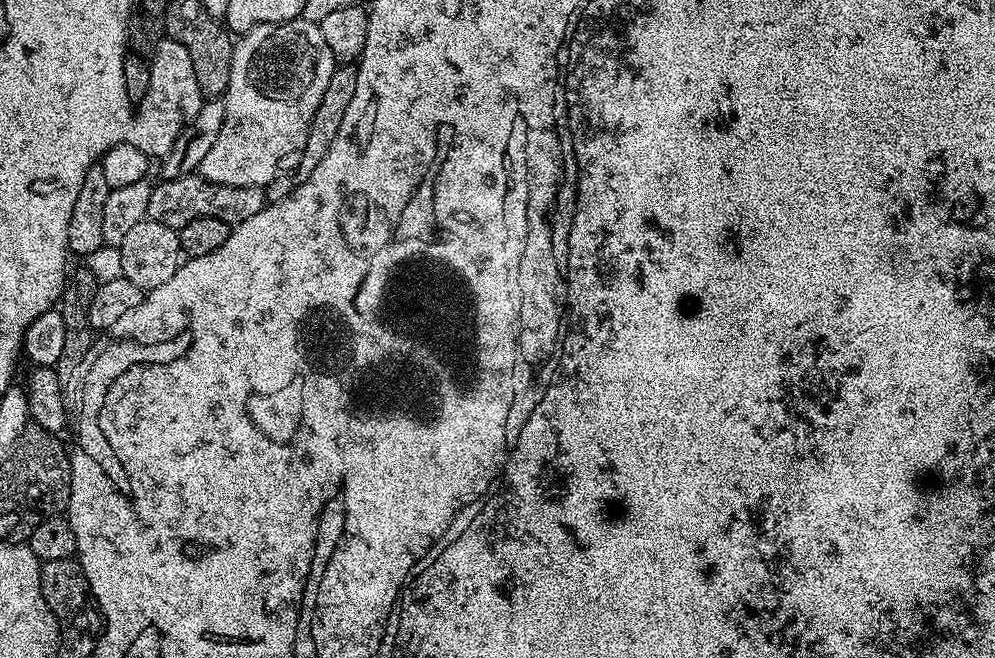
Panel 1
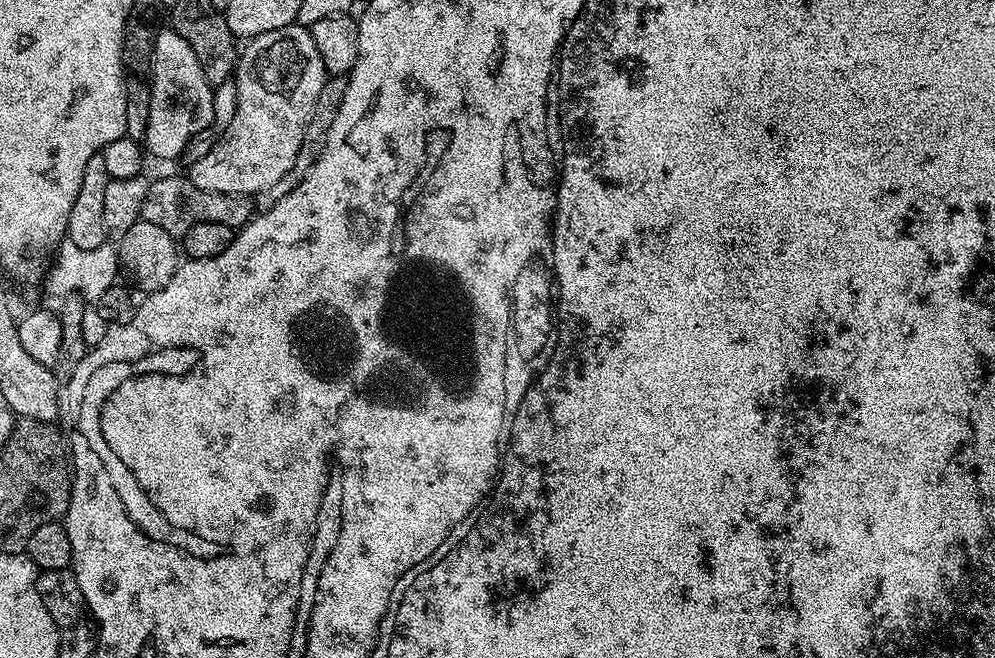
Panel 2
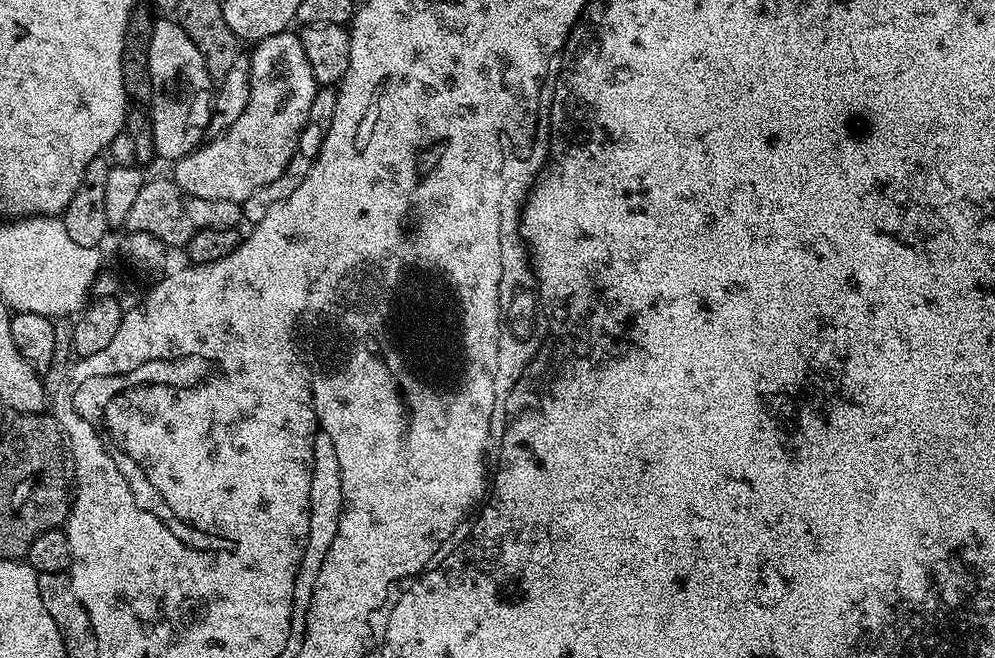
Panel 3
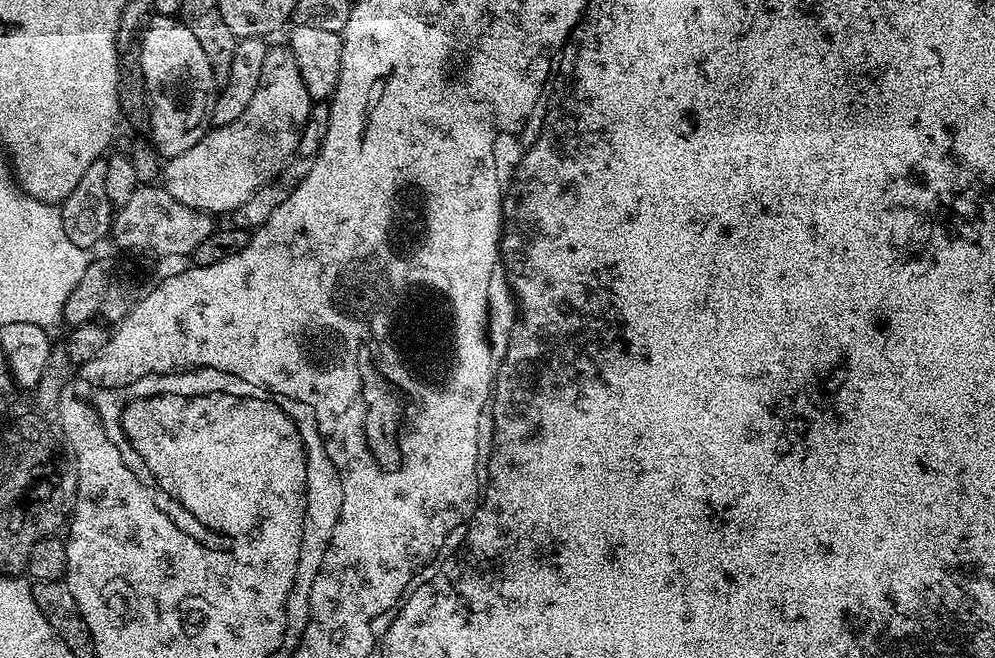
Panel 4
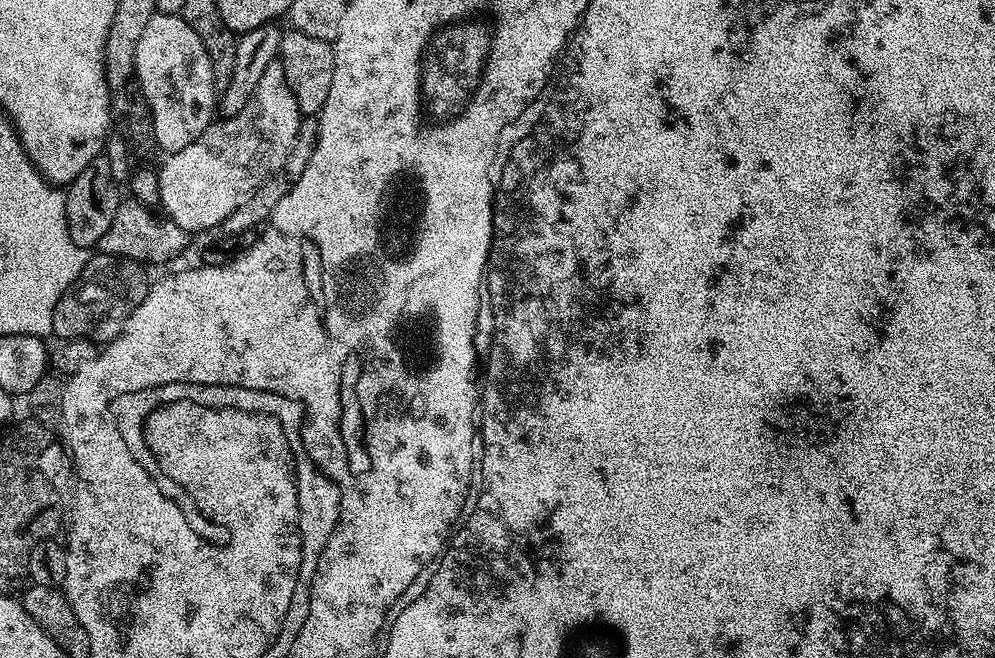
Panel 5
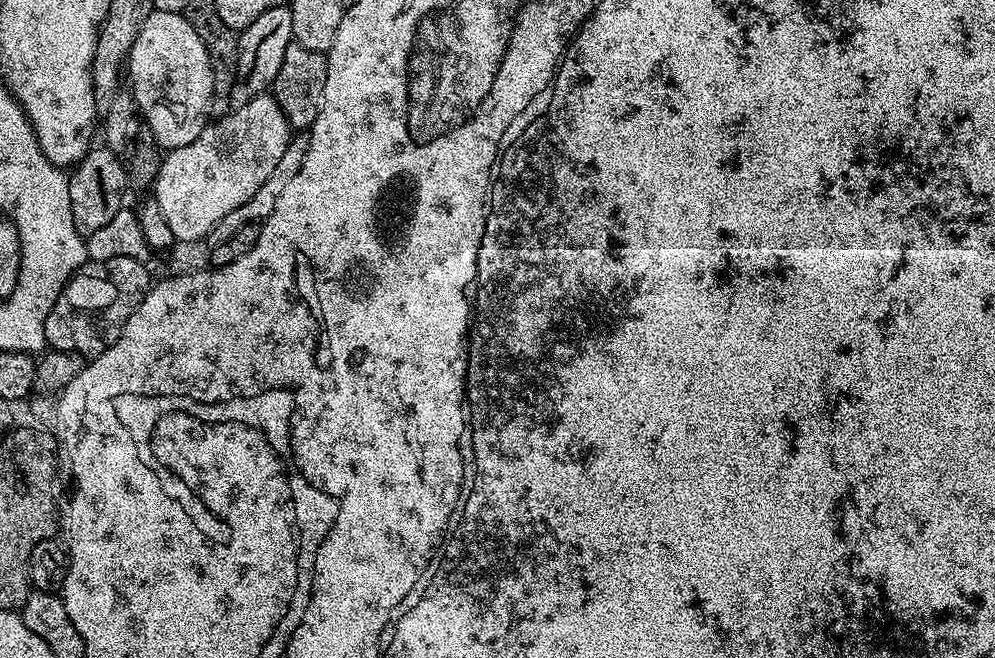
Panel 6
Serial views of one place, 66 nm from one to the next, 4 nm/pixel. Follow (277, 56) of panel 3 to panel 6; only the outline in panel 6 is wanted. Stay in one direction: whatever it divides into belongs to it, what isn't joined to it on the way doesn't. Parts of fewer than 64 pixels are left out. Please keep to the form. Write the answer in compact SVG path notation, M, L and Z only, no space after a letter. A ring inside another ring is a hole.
M275 95L254 96L250 102L232 111L236 112L205 124L202 134L198 134L194 142L173 148L164 156L154 185L154 195L162 210L162 218L166 218L170 226L173 241L192 244L203 236L204 239L211 237L212 228L222 222L230 210L238 210L242 202L250 202L250 198L254 198L258 186L262 186L262 182L274 174L274 166L278 166L278 162L282 162L282 154L286 154L290 129L286 114L282 114Z

